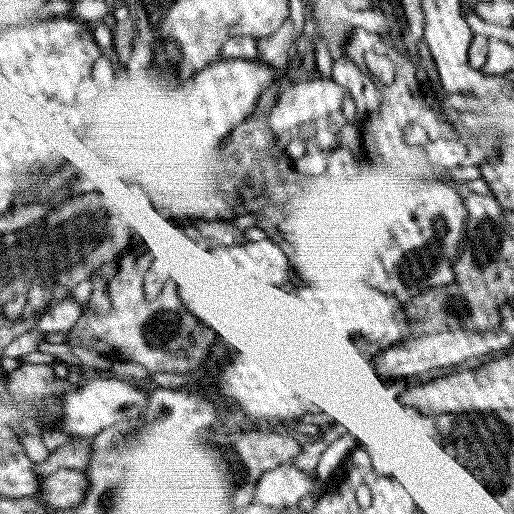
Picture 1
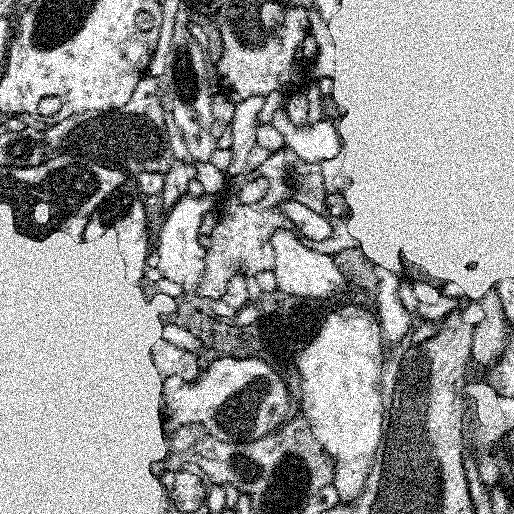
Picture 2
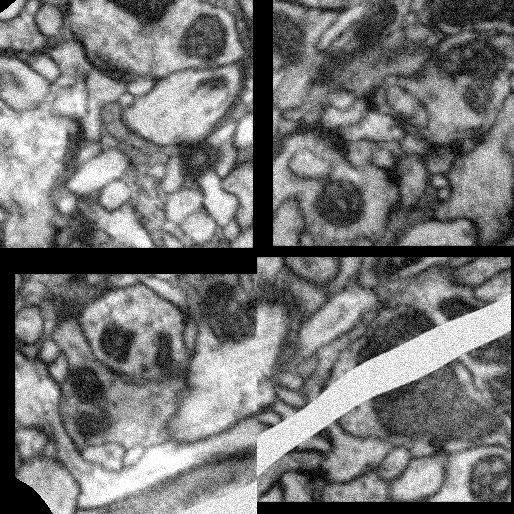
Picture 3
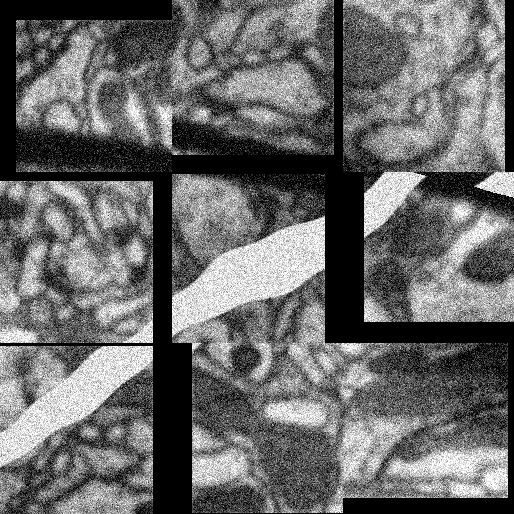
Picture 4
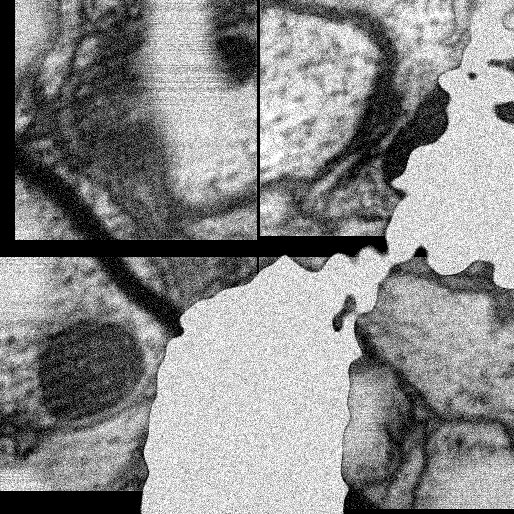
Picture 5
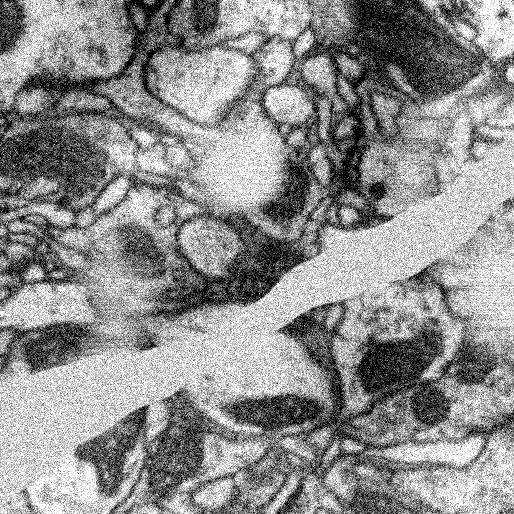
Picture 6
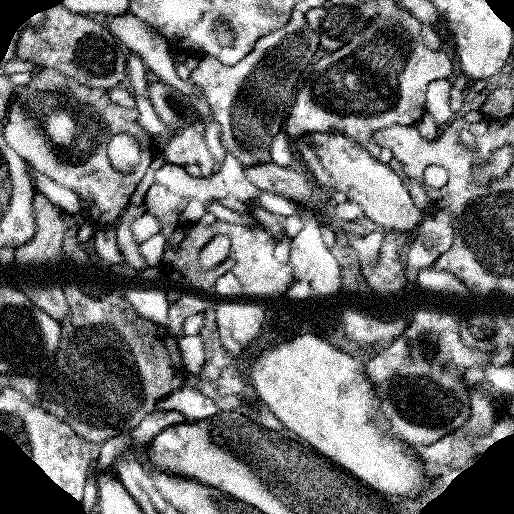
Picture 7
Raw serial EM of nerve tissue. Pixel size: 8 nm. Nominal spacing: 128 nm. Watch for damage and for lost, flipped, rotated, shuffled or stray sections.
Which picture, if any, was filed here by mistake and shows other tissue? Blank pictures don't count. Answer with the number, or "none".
5

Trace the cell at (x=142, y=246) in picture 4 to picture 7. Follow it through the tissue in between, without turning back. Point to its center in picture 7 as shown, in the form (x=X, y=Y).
(x=146, y=227)

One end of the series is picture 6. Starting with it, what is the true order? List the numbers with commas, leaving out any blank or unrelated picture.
6, 1, 3, 2, 7, 4

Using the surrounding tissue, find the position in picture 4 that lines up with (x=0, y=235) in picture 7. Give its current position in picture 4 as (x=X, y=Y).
(x=8, y=370)

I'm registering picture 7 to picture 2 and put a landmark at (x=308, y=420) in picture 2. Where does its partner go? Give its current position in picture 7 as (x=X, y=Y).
(x=348, y=378)

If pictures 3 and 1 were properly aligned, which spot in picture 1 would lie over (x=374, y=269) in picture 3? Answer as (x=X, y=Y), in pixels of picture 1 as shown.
(x=166, y=400)

